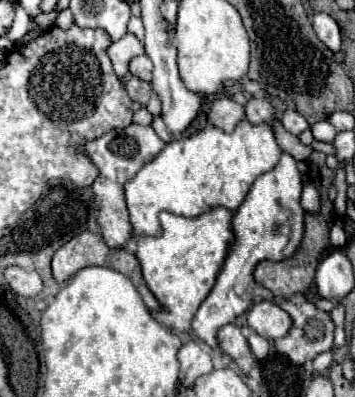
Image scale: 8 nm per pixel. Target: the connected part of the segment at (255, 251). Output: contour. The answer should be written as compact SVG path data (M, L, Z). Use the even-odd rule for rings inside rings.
M282 152L278 164L262 174L250 188L246 200L240 204L240 208L234 214L234 244L230 248L230 254L220 270L220 276L212 288L212 292L208 294L208 298L202 302L202 306L198 308L194 320L192 320L192 330L194 334L204 340L210 348L218 348L216 342L216 332L218 328L222 328L224 324L230 324L236 320L236 316L240 316L242 312L248 310L248 306L252 304L252 296L254 296L254 268L260 260L282 260L284 252L290 244L300 244L302 240L302 232L300 236L292 236L292 224L294 224L294 202L300 200L300 192L302 192L302 180L300 180L300 172L298 172L298 162L288 154Z

